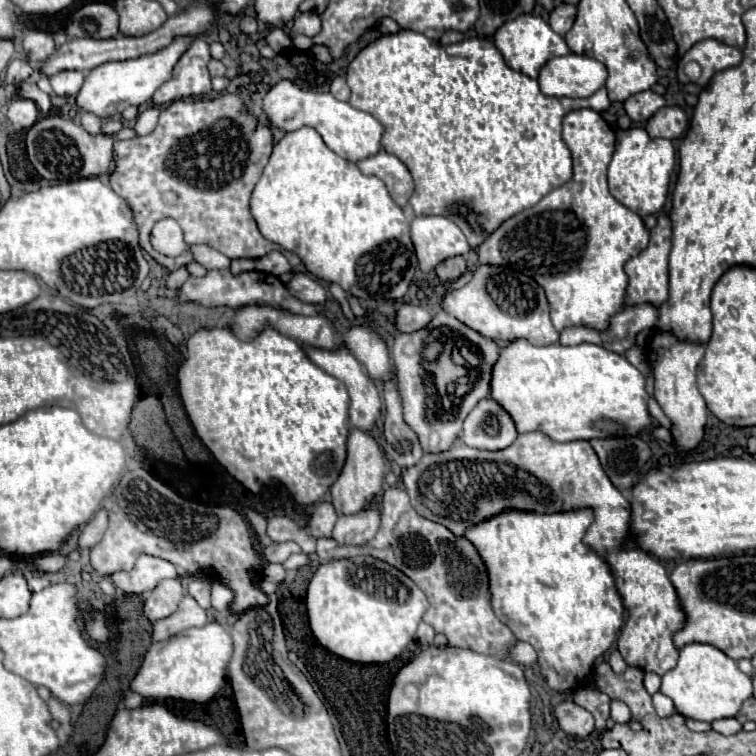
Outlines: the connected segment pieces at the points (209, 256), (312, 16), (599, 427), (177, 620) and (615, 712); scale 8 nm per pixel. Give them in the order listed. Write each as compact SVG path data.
M192 246L192 254L194 254L196 262L200 262L206 270L230 268L230 258L210 246Z
M302 12L300 16L294 18L294 28L292 32L300 32L306 36L316 36L320 32L320 16L316 12Z
M514 340L500 352L500 358L494 366L492 398L510 412L518 432L540 430L556 442L638 436L644 428L652 428L644 374L636 366L632 366L622 354L610 352L598 344L550 344L538 348L532 346L528 340Z
M184 596L184 600L180 602L178 610L172 616L158 620L154 624L152 640L168 640L170 636L174 636L182 630L188 630L188 628L194 628L194 626L204 626L206 622L208 622L206 610L200 608L198 602L192 596Z
M612 700L612 714L610 714L610 718L614 720L614 722L628 722L630 720L630 710L628 710L628 706L624 704L624 702L620 702L620 700Z

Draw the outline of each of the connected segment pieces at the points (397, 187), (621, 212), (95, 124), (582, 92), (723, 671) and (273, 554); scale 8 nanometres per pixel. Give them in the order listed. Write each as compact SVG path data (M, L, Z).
M380 150L378 154L374 154L366 160L360 160L358 168L364 174L378 176L386 184L392 200L400 208L404 208L408 204L408 198L414 192L414 182L412 182L412 176L410 176L408 168L394 154L388 154L384 150Z
M584 108L566 114L562 126L564 126L562 138L574 162L572 180L560 188L554 188L536 206L504 220L496 228L496 232L492 232L478 246L476 252L480 264L512 266L524 272L526 276L532 276L546 290L546 298L552 308L552 324L558 332L570 326L586 326L604 332L608 330L610 318L624 308L626 288L628 288L628 276L624 272L624 264L626 260L638 256L648 246L648 228L644 226L642 218L636 212L622 206L608 192L606 170L616 144L616 136L610 124L596 110Z
M84 112L84 114L80 116L80 124L84 126L84 130L86 130L88 134L100 134L100 126L102 126L102 120L100 120L98 116Z
M578 54L548 60L540 70L540 90L546 96L588 98L606 84L608 70L602 62Z
M686 644L680 648L680 658L676 668L662 676L660 692L674 700L676 710L684 718L714 722L718 718L736 716L740 706L752 696L752 678L738 670L736 660L726 656L712 644Z
M284 542L284 544L274 544L264 548L264 558L266 562L286 562L286 558L292 554L292 546L298 546L296 542Z

